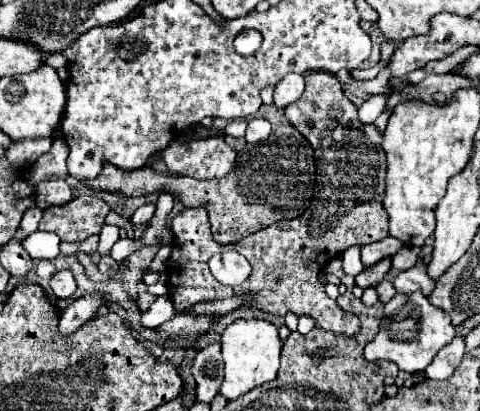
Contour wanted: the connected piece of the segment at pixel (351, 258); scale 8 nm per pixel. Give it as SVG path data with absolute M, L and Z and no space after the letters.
M354 246L354 248L344 252L344 272L346 274L356 276L356 274L360 274L364 270L364 264L360 260L360 248L362 246Z

